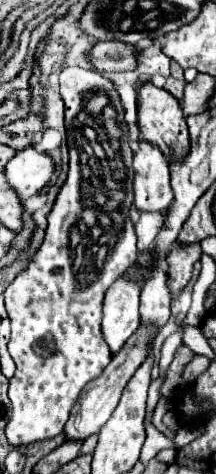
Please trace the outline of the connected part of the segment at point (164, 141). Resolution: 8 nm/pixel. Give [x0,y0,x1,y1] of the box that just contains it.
[138,82,190,156]

